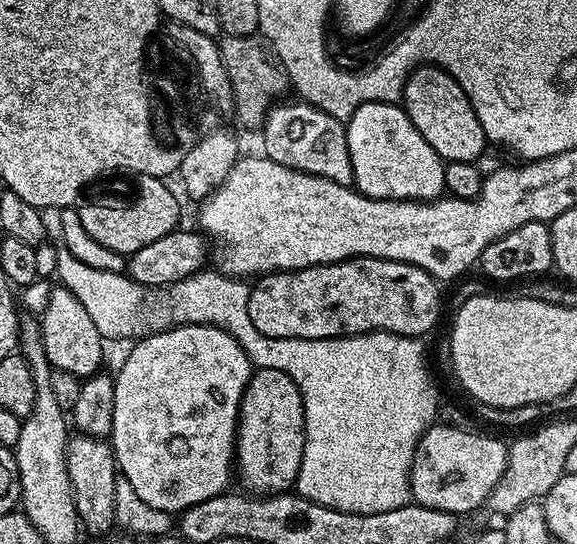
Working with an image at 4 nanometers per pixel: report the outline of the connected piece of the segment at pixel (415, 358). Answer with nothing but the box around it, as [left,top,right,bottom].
[55,246,441,514]

